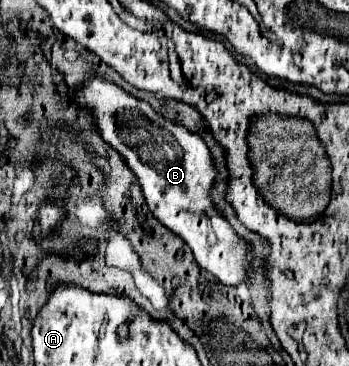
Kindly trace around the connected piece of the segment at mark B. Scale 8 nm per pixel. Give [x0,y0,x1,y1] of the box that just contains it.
[77,77,253,287]

